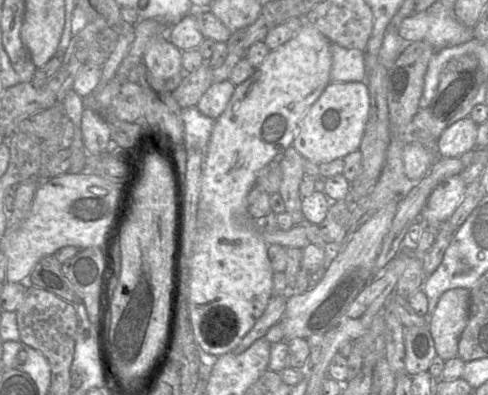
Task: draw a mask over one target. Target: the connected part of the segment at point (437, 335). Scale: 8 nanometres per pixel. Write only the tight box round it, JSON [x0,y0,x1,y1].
[427,288,470,361]

